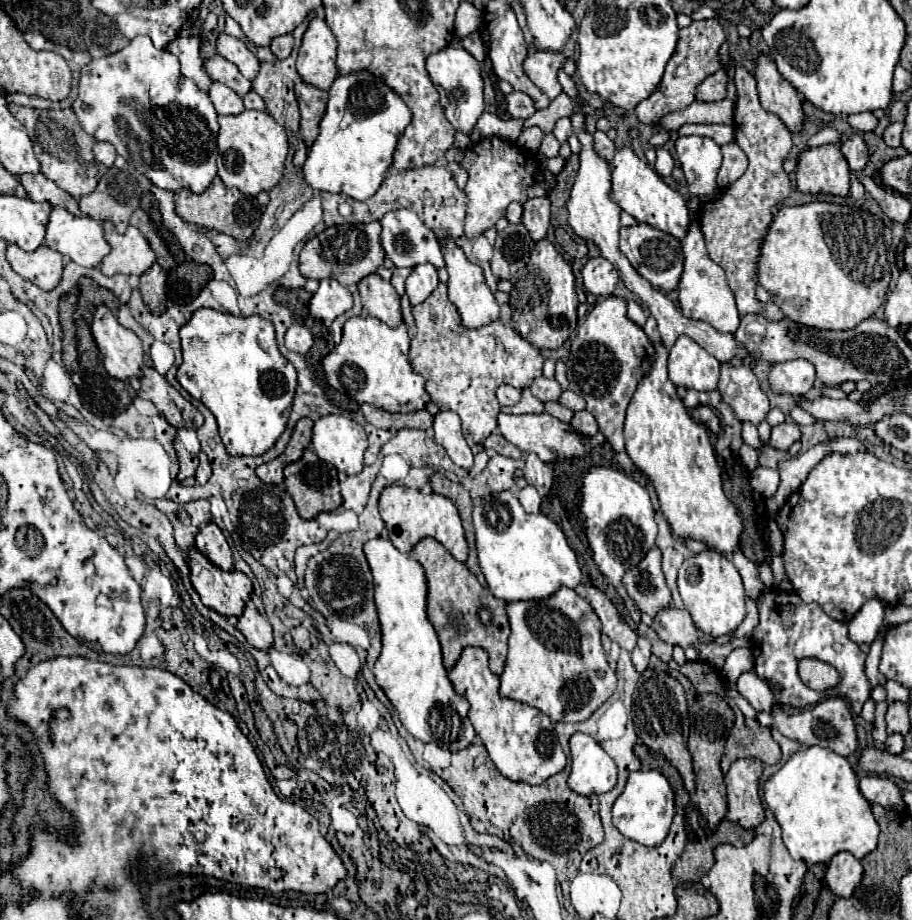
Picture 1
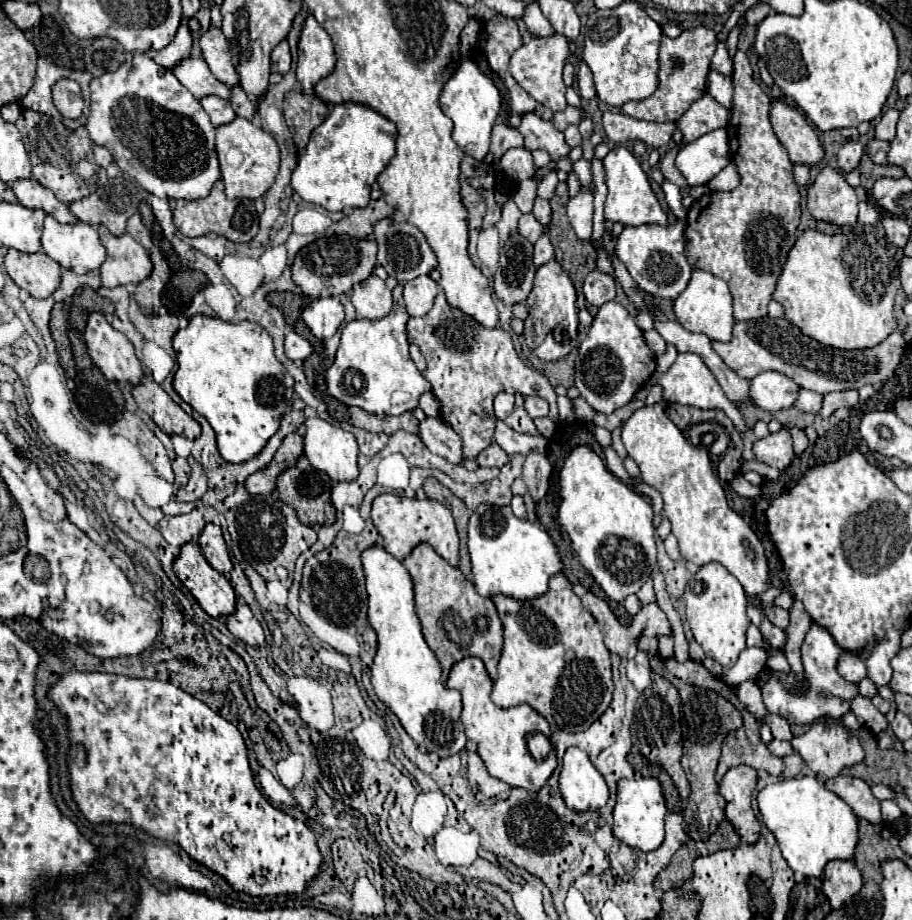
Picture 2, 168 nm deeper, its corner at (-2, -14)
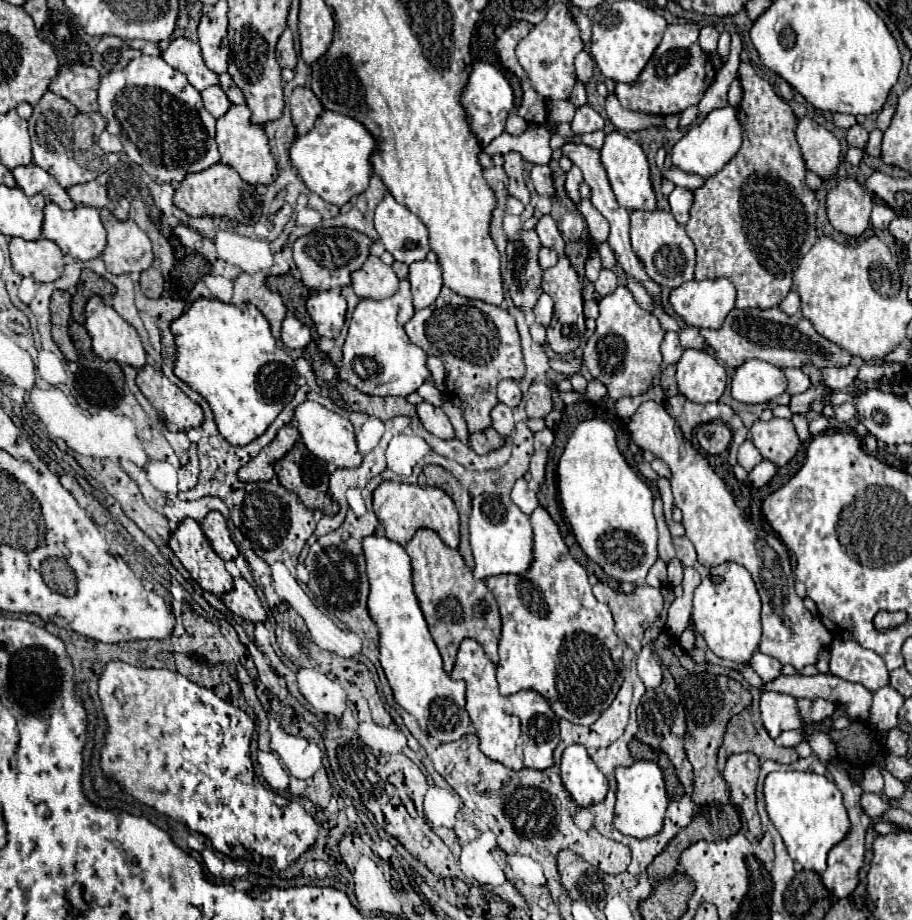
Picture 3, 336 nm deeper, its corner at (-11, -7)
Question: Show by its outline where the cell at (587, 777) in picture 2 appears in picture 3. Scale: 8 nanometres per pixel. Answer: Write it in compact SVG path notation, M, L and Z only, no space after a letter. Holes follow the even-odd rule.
M572 744L562 754L562 782L578 806L592 806L608 794L608 778L600 772L582 744Z

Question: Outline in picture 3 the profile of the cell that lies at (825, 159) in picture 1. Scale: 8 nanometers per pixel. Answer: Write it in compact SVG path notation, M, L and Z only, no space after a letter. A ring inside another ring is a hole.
M838 178L836 186L826 194L826 210L834 230L860 236L870 226L872 192L854 178Z

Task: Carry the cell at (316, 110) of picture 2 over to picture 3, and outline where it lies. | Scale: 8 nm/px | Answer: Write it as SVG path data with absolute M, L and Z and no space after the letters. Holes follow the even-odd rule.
M300 86L294 88L290 96L290 110L292 110L292 120L298 136L304 136L314 128L314 122L324 112L324 106L320 104L320 100L310 88Z

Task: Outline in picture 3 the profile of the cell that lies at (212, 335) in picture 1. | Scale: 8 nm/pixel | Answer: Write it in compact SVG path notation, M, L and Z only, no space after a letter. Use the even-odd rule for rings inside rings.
M198 298L180 318L172 322L172 334L178 346L178 358L174 364L174 374L208 400L218 432L232 446L246 446L266 432L266 428L276 420L276 416L286 406L286 400L294 398L296 366L294 360L276 346L276 338L270 332L268 320L254 304L224 304L220 300Z

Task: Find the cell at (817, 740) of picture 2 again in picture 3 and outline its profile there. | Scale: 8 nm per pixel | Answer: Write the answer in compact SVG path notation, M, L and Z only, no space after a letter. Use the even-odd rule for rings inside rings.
M828 762L828 772L832 774L832 780L836 782L836 786L842 790L842 796L844 796L844 804L848 808L848 816L852 820L852 832L840 842L836 844L836 848L832 848L832 852L828 854L828 868L826 872L822 874L822 882L824 886L838 898L846 898L850 896L856 886L858 886L858 874L864 866L864 836L866 836L866 830L870 826L870 816L862 810L860 806L860 796L862 796L862 788L850 780L848 776L848 770L840 764L840 762Z

